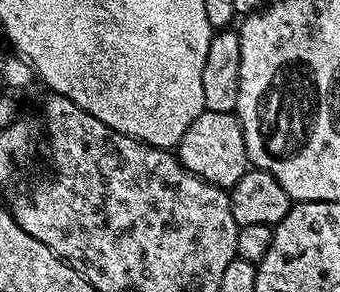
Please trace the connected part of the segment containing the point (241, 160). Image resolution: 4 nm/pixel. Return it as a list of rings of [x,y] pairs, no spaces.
[[[205,109],[183,132],[181,141],[175,147],[177,159],[197,178],[222,188],[232,188],[250,169],[247,144],[243,140],[243,128],[236,113],[211,112]]]

